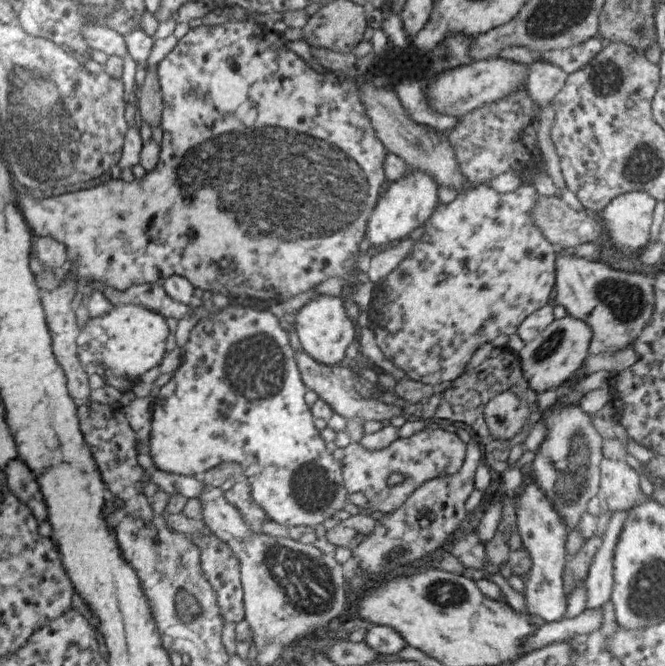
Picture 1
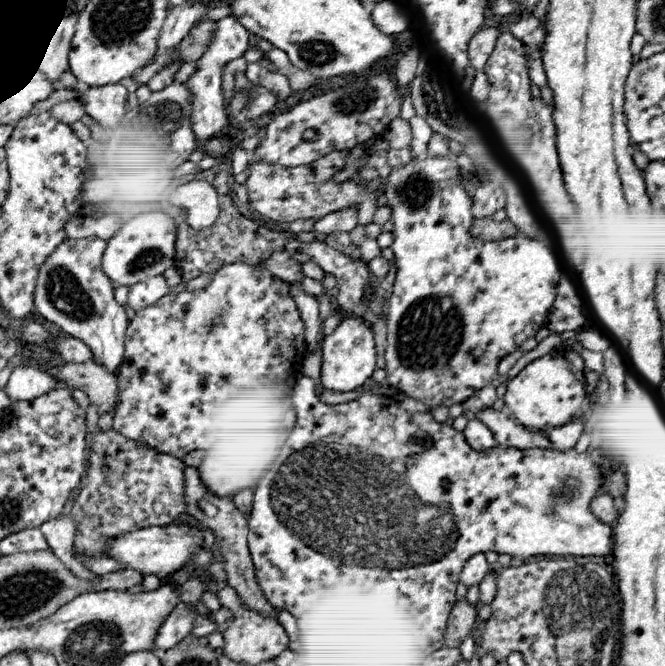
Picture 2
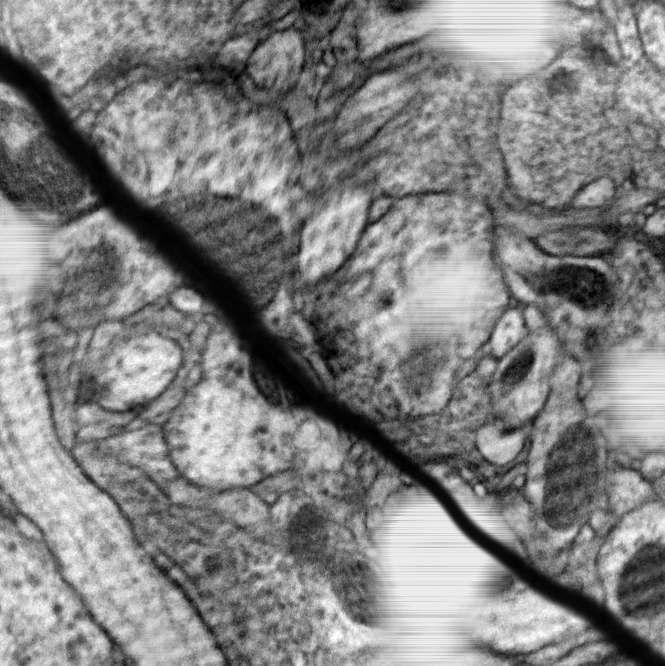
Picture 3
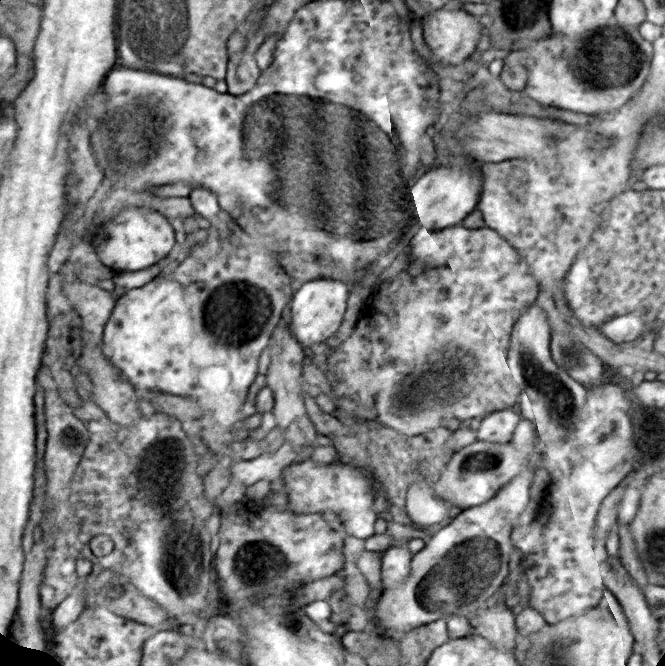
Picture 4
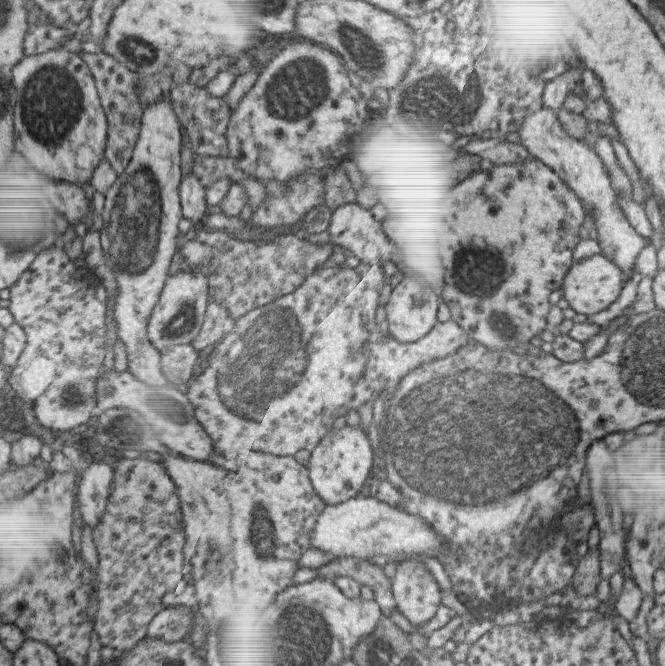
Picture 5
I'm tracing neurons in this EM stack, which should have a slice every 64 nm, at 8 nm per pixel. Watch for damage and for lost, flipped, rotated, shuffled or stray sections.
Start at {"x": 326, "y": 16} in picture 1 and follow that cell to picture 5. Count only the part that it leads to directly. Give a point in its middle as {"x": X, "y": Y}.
{"x": 415, "y": 593}

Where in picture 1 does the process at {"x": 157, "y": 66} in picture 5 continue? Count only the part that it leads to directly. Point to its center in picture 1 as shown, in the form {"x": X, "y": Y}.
{"x": 445, "y": 616}

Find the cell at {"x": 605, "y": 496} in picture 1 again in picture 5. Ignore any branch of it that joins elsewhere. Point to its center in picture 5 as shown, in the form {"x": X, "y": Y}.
{"x": 71, "y": 200}

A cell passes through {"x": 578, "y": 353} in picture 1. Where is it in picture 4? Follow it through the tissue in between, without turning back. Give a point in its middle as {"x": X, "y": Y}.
{"x": 473, "y": 476}

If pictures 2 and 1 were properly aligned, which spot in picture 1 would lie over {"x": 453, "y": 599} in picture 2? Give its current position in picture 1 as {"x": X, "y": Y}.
{"x": 162, "y": 113}

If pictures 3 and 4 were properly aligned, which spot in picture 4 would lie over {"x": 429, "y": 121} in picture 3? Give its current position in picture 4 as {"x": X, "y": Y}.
{"x": 547, "y": 185}

